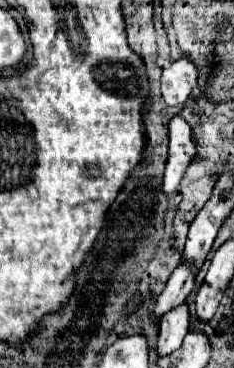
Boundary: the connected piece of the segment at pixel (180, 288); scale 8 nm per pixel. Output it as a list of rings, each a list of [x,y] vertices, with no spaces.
[[[181,263],[171,273],[171,277],[169,277],[163,293],[159,295],[157,305],[153,309],[153,319],[161,319],[161,315],[165,315],[171,307],[183,303],[187,299],[187,295],[193,291],[195,279],[197,279],[195,263]]]

